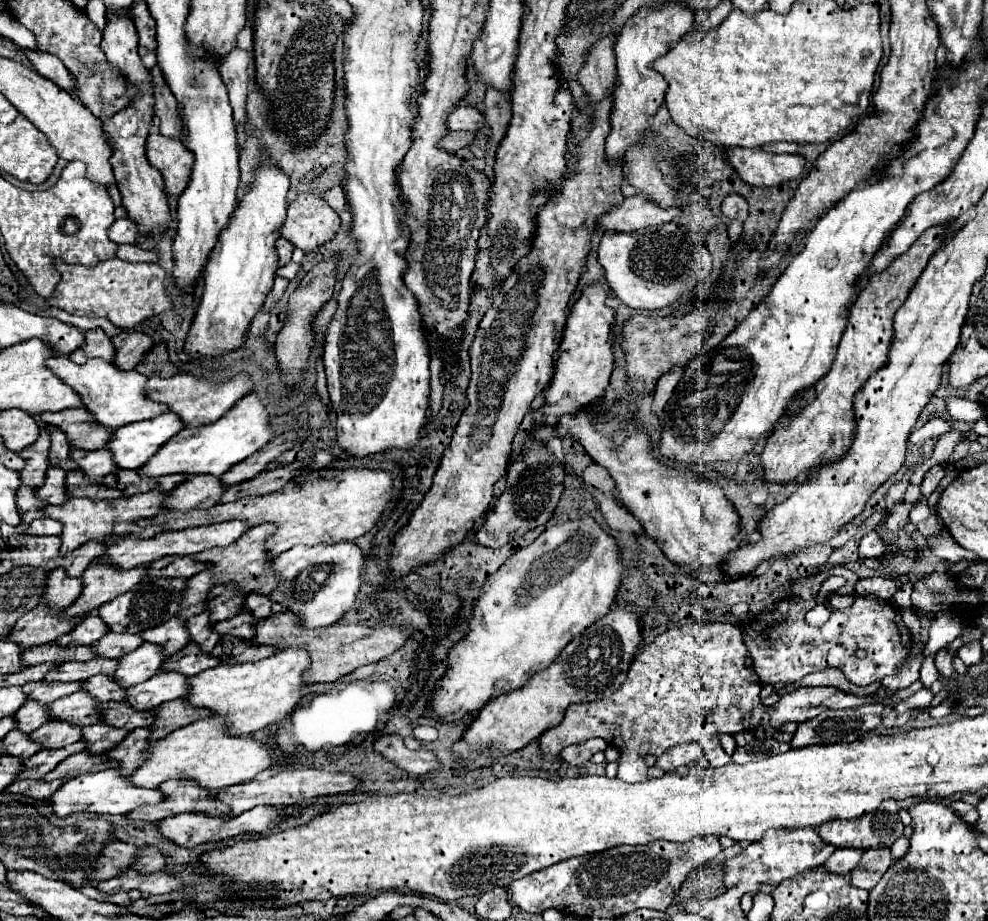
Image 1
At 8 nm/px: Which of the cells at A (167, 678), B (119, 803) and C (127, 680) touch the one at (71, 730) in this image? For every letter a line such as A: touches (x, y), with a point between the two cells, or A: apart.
A: apart
B: apart
C: apart

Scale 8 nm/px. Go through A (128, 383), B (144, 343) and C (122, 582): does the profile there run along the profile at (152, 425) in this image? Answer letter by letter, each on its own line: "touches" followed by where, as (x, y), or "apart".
A: touches (141, 421)
B: apart
C: apart

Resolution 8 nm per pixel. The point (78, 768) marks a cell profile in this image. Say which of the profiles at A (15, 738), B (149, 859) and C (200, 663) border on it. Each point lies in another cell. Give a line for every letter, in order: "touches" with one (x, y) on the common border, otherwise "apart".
A: apart
B: apart
C: apart

